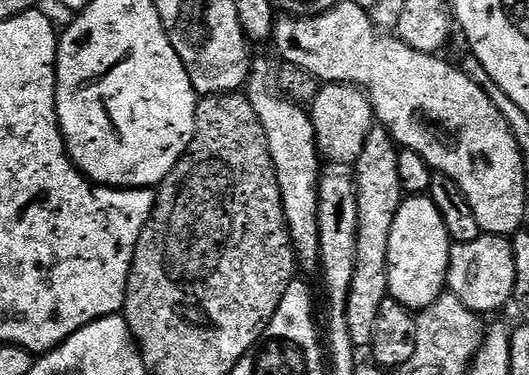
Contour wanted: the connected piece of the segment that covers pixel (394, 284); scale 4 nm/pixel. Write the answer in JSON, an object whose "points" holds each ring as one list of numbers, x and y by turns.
{"points":[[428,194,408,196,401,200,400,209,394,218,394,226,390,230,390,246,388,247,388,295,404,308,421,310,430,307,439,296,446,292,448,283,448,259,452,253,453,242,449,239,446,223,438,206]]}

